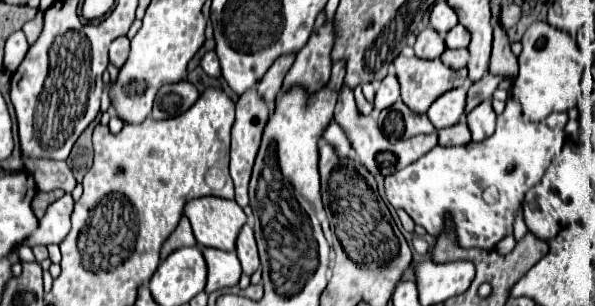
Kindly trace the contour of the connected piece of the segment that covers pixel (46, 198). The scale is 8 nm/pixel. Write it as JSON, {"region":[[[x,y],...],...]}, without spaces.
{"region":[[[56,189],[56,191],[50,191],[50,193],[42,193],[42,191],[38,191],[36,197],[32,199],[32,211],[34,211],[34,215],[40,219],[40,217],[44,215],[46,207],[48,207],[50,203],[54,203],[56,199],[60,199],[62,195],[64,195],[62,189]]]}

